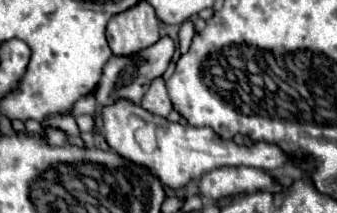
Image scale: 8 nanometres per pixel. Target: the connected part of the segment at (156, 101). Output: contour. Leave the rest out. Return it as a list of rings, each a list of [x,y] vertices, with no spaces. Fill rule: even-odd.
[[[155,79],[149,87],[149,91],[145,93],[145,97],[141,99],[141,107],[145,111],[151,111],[153,115],[163,115],[167,117],[171,113],[171,101],[165,89],[165,81],[163,79]]]

